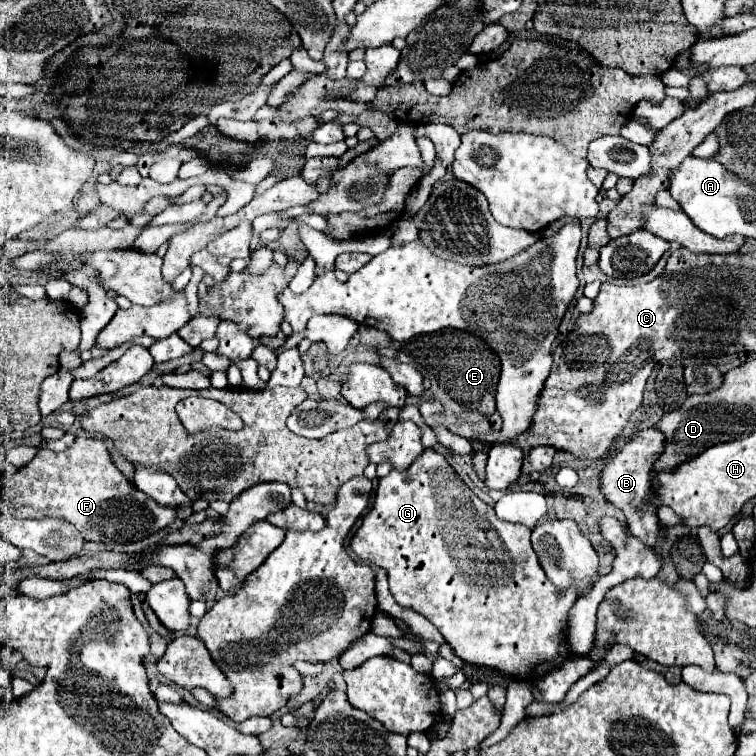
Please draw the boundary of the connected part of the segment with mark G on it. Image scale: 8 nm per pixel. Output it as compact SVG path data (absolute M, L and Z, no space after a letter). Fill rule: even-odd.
M424 449L406 471L390 471L380 479L374 507L350 539L350 549L360 559L382 567L388 573L390 591L396 603L424 615L466 663L486 665L526 681L544 675L560 665L570 653L566 643L566 621L568 611L576 603L576 593L574 589L560 591L542 573L530 545L528 527L498 519L492 511L494 507L486 505L478 495L474 495L478 513L470 513L466 501L458 501L458 497L438 497L438 485L456 485L460 481L460 475L448 465L442 453ZM482 517L490 517L494 533L490 533L490 525L482 525Z

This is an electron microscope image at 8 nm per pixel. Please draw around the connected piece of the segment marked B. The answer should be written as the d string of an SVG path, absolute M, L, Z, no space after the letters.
M644 427L636 433L630 435L630 441L620 447L620 451L610 459L610 463L604 467L600 473L600 491L602 495L616 505L628 519L630 533L638 533L638 539L642 539L648 545L656 545L660 541L660 523L656 517L656 507L650 503L650 473L654 467L654 461L664 453L664 443L666 437L660 433L660 429L654 427Z

